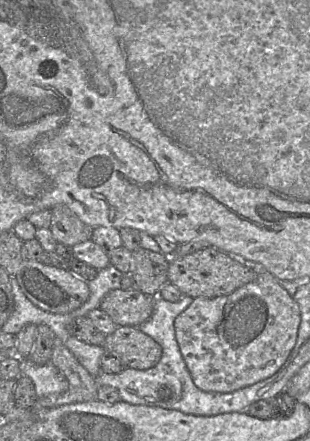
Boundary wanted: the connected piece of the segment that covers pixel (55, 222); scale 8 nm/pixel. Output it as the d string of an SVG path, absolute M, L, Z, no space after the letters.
M55 205L50 208L51 231L56 243L67 248L91 240L93 227L85 224L78 216L65 205Z

